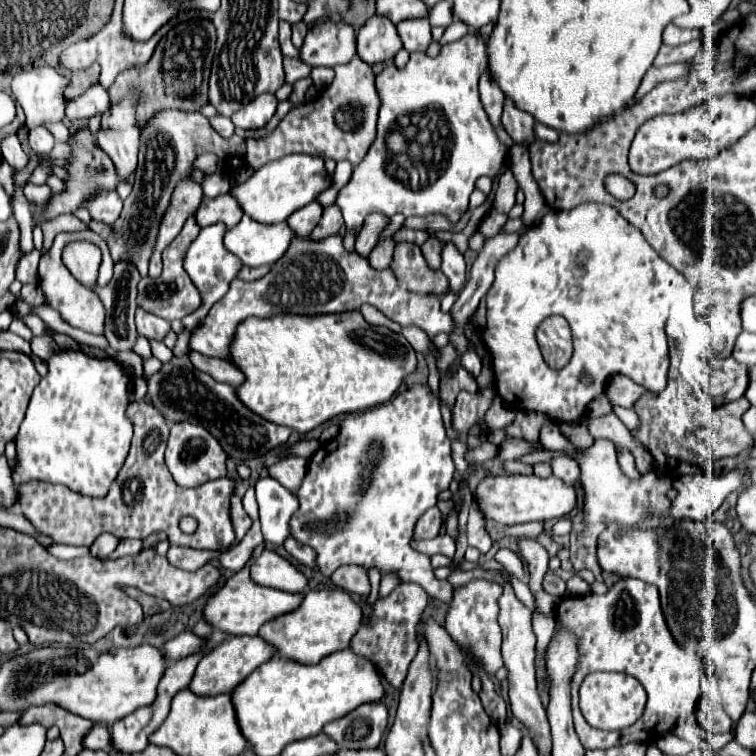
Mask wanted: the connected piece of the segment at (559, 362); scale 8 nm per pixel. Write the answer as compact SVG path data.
M559 315L547 317L537 327L537 343L543 353L545 363L551 369L563 369L573 355L571 329L569 329L567 319Z

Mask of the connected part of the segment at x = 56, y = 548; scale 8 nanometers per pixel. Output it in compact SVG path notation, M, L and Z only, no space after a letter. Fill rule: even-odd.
M53 543L47 550L51 555L61 560L70 560L90 555L89 548L85 546L78 547Z

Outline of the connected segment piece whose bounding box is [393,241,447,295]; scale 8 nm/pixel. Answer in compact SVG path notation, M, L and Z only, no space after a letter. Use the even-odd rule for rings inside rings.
M401 241L393 253L393 267L399 277L417 291L431 291L443 295L447 291L447 277L441 271L431 271L415 243Z

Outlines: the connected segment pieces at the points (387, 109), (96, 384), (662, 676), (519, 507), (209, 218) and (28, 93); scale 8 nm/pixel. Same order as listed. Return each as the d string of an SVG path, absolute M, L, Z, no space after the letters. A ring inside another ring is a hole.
M467 33L465 37L461 37L457 41L443 45L437 57L425 57L425 53L411 53L409 63L403 69L397 69L395 65L387 65L381 73L377 73L375 87L377 87L377 93L379 93L379 99L381 99L379 123L377 123L377 139L371 145L371 149L365 155L365 159L353 169L351 181L339 191L337 201L335 201L339 205L339 209L341 209L341 213L343 213L347 229L353 227L353 229L359 231L359 227L363 225L363 219L369 213L375 213L375 211L387 213L389 217L393 217L395 213L403 213L405 217L437 215L439 213L439 215L445 215L451 223L457 223L463 217L463 213L469 207L469 195L475 189L477 177L489 176L492 178L497 175L503 169L505 159L507 159L507 151L509 151L509 147L505 143L501 143L501 139L497 135L497 129L493 125L489 125L487 113L483 113L483 103L481 103L481 97L479 97L479 77L481 77L481 73L485 69L487 69L487 41L479 33Z
M57 351L47 359L47 365L49 373L35 387L25 419L15 437L15 487L27 481L45 481L69 485L69 489L75 489L77 493L89 497L105 497L131 447L133 427L131 421L127 421L129 375L125 373L125 367L115 359L99 359L81 351Z
M635 577L619 579L603 595L563 595L555 607L557 629L571 629L579 641L579 665L575 677L571 679L571 709L573 709L574 728L585 749L609 749L615 745L639 741L655 743L663 735L671 733L679 715L693 711L701 697L701 667L699 657L681 649L665 623L659 605L659 593L655 585L649 585ZM613 669L627 673L641 681L647 691L647 705L631 727L619 731L601 731L587 725L577 707L577 691L587 673Z
M501 475L501 477L485 477L473 491L473 501L483 513L487 521L495 521L499 525L515 525L527 521L547 521L569 513L575 507L575 491L565 485L555 475L549 479L539 479L535 475Z
M219 195L215 199L203 199L203 203L199 205L199 209L195 213L199 227L207 227L213 223L225 223L227 229L231 229L239 223L241 217L243 217L243 211L231 195Z
M47 63L17 73L11 81L11 89L13 89L15 99L21 103L23 111L27 115L25 125L39 127L43 121L61 121L65 117L65 109L67 109L67 103L69 103L69 97L65 95L69 83L71 81L63 75L63 71L59 67L53 67L53 65L47 65Z

